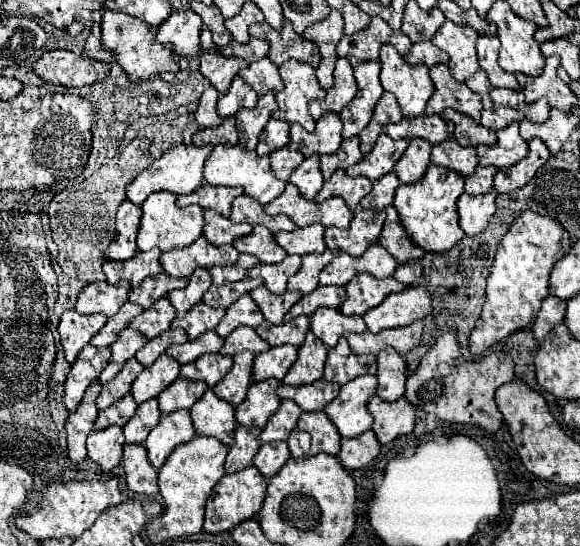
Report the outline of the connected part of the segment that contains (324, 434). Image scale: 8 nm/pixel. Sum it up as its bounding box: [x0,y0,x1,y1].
[288,411,340,457]

